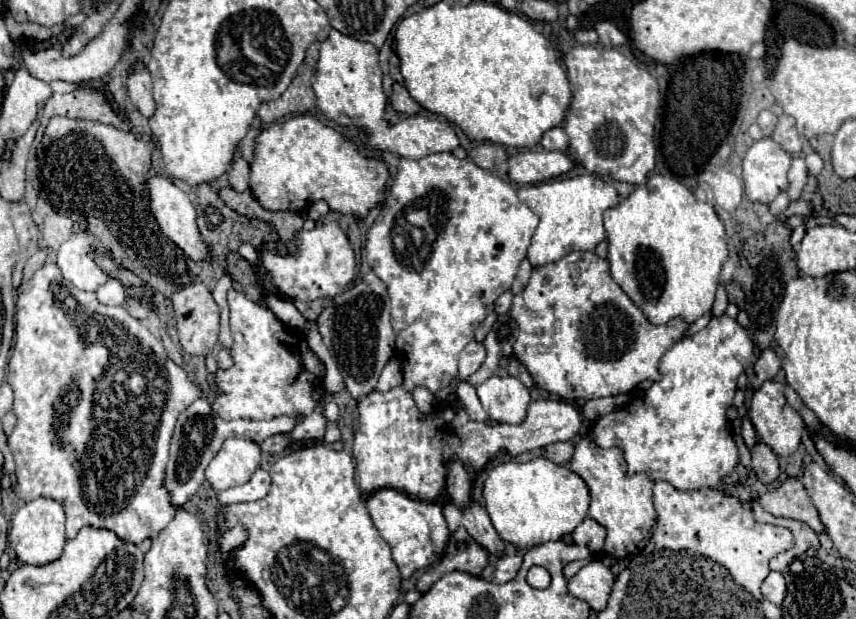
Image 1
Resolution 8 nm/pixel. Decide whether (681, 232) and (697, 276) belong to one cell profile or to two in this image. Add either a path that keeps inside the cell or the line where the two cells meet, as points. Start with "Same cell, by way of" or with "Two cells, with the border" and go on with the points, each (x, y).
Same cell, by way of (687, 240), (694, 273)

